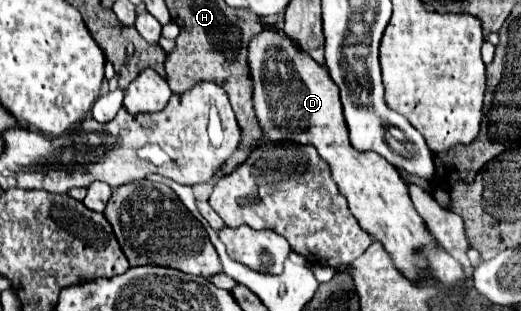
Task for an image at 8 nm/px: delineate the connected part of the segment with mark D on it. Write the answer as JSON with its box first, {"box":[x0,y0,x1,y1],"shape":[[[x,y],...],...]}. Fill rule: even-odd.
{"box":[248,28,468,290],"shape":[[[266,28],[248,44],[248,70],[254,86],[254,112],[260,120],[260,128],[264,132],[262,138],[266,142],[290,140],[296,144],[312,144],[320,158],[328,162],[330,174],[338,184],[340,194],[348,200],[350,212],[358,224],[374,240],[384,244],[384,248],[392,254],[394,266],[406,278],[414,282],[422,280],[412,262],[412,254],[420,250],[430,260],[432,278],[440,280],[444,290],[462,288],[468,284],[462,266],[442,248],[438,248],[428,234],[422,218],[416,214],[410,202],[408,186],[398,170],[376,152],[356,152],[356,148],[352,148],[342,116],[344,110],[340,104],[340,88],[336,88],[336,82],[332,76],[328,76],[326,66],[308,58],[308,54],[304,54],[304,50],[300,50],[300,46],[286,36],[286,32]]]}

